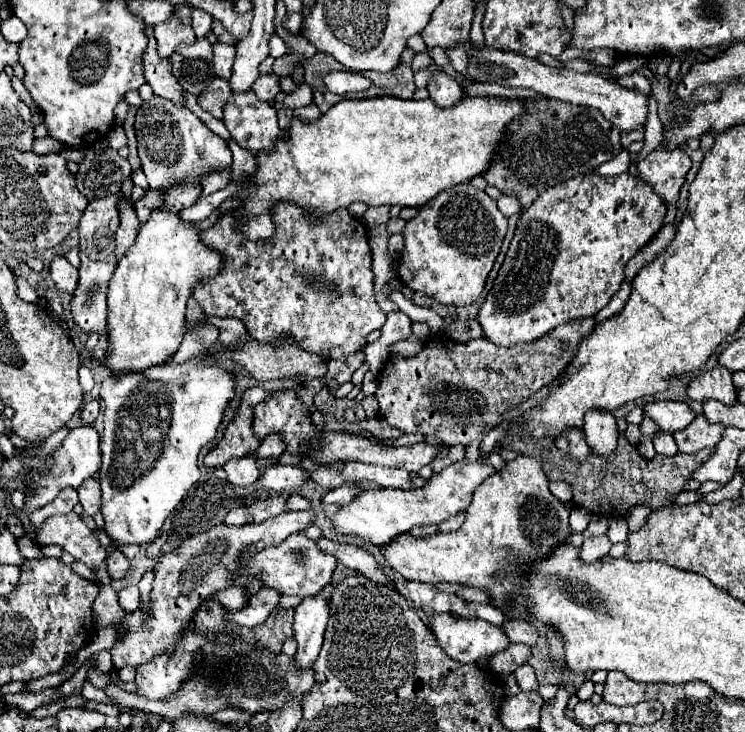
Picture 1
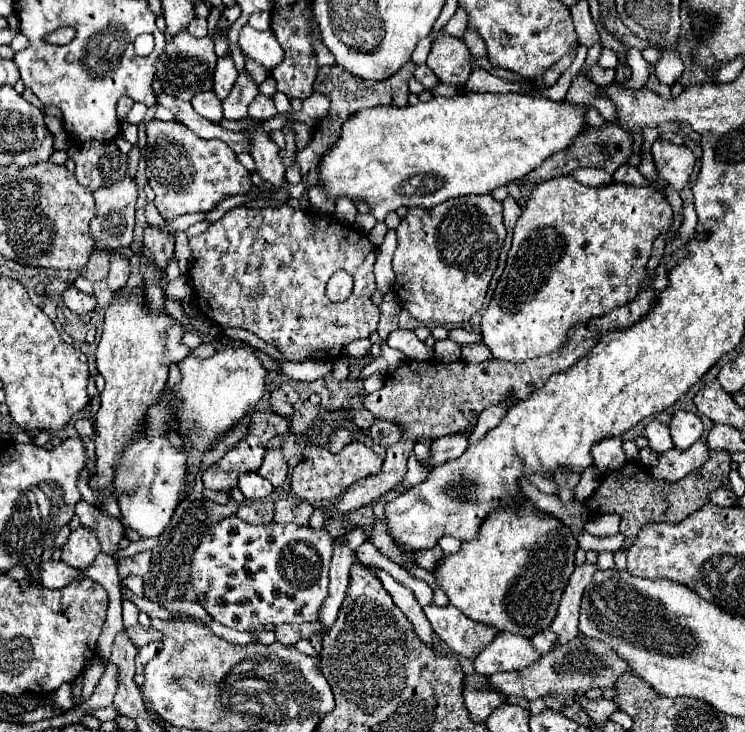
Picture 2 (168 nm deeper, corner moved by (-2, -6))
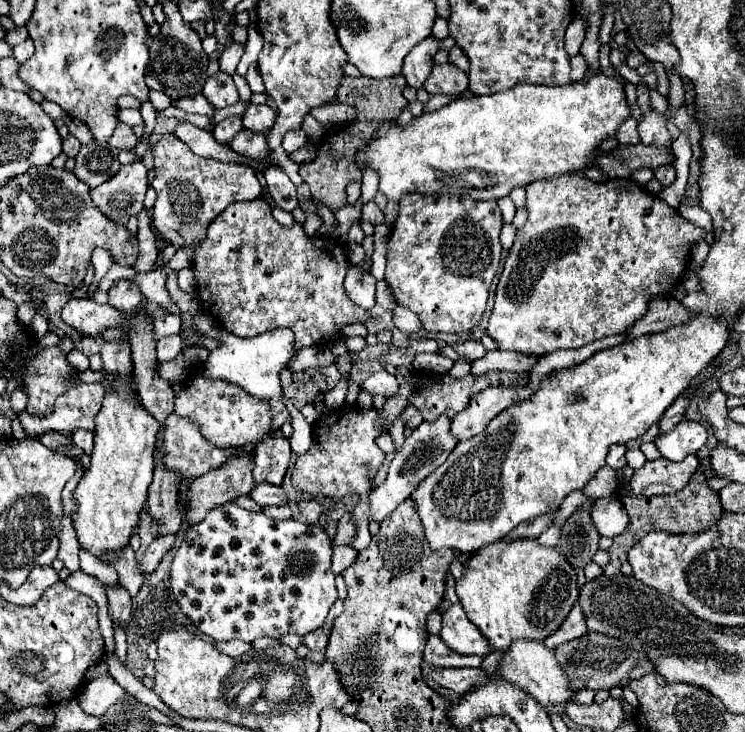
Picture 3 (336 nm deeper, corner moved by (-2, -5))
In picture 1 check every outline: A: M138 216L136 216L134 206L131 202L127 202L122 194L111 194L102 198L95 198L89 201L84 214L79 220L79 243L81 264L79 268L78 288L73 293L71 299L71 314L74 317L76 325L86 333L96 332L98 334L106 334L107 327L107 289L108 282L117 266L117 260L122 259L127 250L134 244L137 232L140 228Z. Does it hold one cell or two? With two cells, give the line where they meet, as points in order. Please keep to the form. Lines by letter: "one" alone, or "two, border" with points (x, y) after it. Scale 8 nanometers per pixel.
A: two, border (119, 194), (117, 202), (119, 224), (114, 234), (113, 249), (113, 255), (117, 259)

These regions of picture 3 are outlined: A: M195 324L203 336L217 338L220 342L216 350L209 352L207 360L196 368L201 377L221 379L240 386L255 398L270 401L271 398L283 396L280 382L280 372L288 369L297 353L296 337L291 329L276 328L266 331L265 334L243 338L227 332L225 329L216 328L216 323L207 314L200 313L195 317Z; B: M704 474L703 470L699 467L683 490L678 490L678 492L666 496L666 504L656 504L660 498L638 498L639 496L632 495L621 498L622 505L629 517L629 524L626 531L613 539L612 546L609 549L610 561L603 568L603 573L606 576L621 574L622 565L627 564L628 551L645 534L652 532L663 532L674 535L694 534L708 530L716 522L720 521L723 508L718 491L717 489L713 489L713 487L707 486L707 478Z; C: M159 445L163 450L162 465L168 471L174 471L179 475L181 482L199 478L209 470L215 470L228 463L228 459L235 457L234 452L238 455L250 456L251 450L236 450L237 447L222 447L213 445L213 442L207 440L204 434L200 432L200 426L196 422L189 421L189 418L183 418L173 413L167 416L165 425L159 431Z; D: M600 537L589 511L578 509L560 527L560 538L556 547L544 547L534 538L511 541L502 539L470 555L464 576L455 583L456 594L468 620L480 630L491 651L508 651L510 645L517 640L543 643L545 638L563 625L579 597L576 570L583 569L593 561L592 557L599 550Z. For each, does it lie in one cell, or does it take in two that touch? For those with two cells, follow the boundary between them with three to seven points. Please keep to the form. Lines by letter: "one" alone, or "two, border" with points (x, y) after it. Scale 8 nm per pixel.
A: one
B: one
C: one
D: two, border (556, 547), (566, 559), (575, 570)

